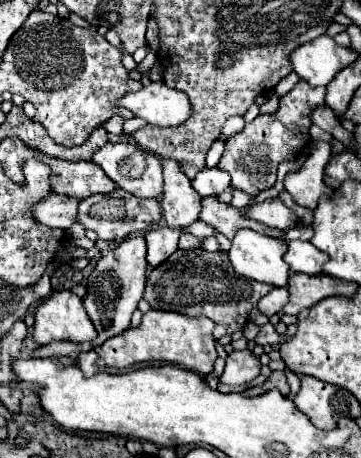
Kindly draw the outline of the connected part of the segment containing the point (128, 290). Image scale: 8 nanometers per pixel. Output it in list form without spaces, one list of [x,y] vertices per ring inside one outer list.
[[[133,236],[119,244],[115,250],[111,250],[107,256],[103,256],[95,270],[89,276],[87,282],[87,298],[85,298],[85,310],[89,320],[93,322],[97,330],[97,338],[85,344],[69,344],[69,342],[57,342],[57,344],[45,344],[33,350],[29,356],[33,358],[69,358],[77,362],[81,352],[89,352],[95,346],[101,346],[107,342],[111,336],[117,336],[129,328],[131,314],[137,310],[137,302],[143,298],[145,290],[145,270],[147,270],[147,260],[145,260],[147,248],[143,236]]]

